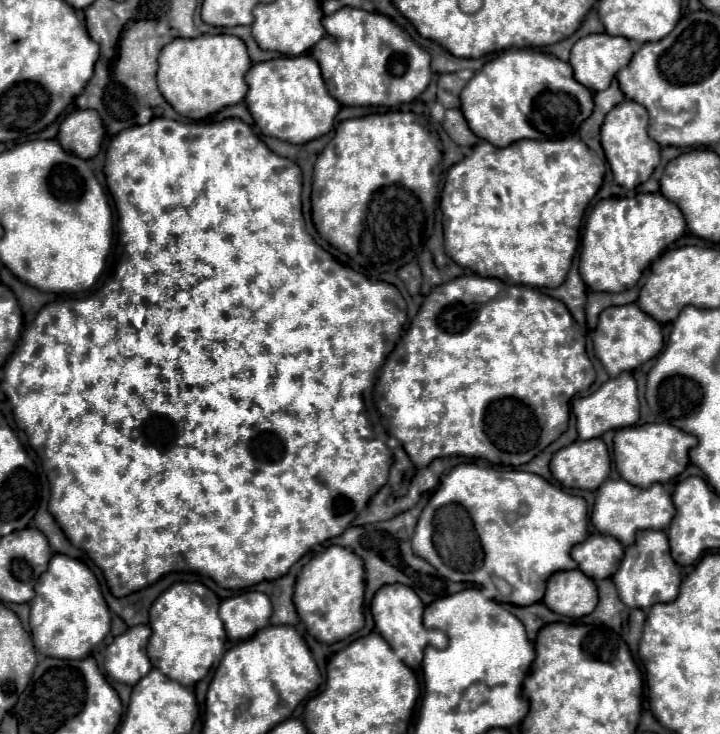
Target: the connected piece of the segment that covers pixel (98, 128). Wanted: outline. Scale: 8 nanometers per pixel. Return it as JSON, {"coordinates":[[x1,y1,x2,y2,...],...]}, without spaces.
{"coordinates":[[76,110,64,118,58,132,58,142,66,152,78,158,92,158,100,152,104,124,96,110]]}

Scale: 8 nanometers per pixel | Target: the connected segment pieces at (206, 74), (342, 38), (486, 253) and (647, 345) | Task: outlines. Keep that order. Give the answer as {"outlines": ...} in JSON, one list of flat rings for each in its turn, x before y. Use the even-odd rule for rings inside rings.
{"outlines":[[[202,34,198,38,176,38,162,48,158,64,158,90,178,114,190,120,202,120,224,106,238,104,248,92,244,74,252,60,238,36]],[[346,6,330,16,324,16,322,24,326,36,312,48,312,56,322,68,326,90,342,106,398,106,416,100,426,90,434,74,430,68,430,54,422,50,416,42,412,42,408,32,392,22,388,16]],[[516,140,506,148,480,142,470,156,446,174,440,196,446,254,456,264,506,284,558,288,570,270,585,212,602,186,604,174,605,164,582,140]],[[638,304,610,306,600,314,598,325,592,334,596,357,604,364,606,372,614,378,620,372,634,370,640,364,652,360,664,348,662,326,646,312,638,308]]]}

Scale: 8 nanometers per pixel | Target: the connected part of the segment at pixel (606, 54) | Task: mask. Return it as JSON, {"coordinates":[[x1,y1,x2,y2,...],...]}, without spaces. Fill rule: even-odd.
{"coordinates":[[590,34,586,38,580,38,574,46,572,46,572,52,570,52,570,64,574,68,574,78,598,92,598,90,606,90,612,82,612,78,618,74,620,68,624,68,628,62,630,62,634,53,638,50,638,45,633,40,628,38,622,38,622,36,610,36,610,34]]}

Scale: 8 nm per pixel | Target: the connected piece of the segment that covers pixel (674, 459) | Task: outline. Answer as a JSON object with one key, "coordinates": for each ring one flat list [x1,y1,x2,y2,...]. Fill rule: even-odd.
{"coordinates":[[664,422,620,428,614,436,614,464,626,482,648,488,654,482,664,484,682,474,688,466,688,450,694,444,698,444,698,440,692,434,686,434,680,428]]}

